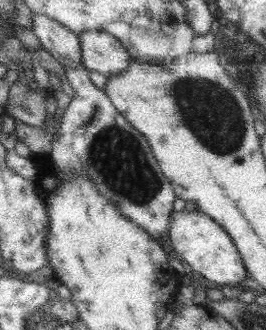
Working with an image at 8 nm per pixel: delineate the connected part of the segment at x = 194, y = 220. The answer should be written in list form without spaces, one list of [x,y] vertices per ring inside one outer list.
[[[195,211],[172,212],[167,236],[167,247],[174,250],[191,266],[192,274],[202,281],[237,286],[250,284],[248,272],[237,247],[225,229],[206,214]]]

